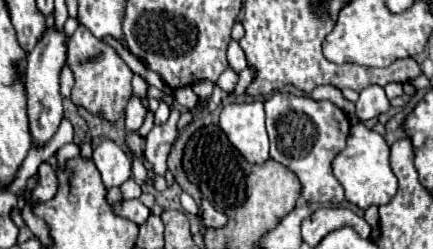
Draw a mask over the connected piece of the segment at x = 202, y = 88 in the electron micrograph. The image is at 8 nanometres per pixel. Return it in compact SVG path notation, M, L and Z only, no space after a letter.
M200 80L200 82L194 82L194 84L192 84L192 90L200 96L200 104L202 104L202 102L206 102L206 100L210 98L212 88L214 88L214 84L212 84L212 82L208 82L208 80Z

